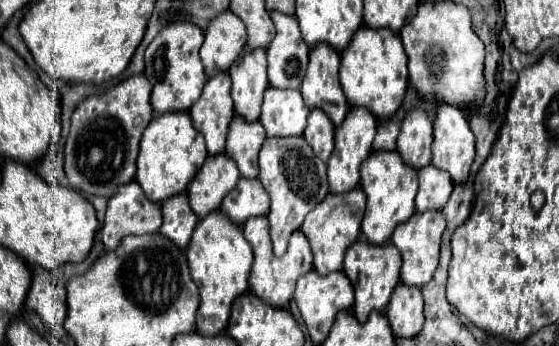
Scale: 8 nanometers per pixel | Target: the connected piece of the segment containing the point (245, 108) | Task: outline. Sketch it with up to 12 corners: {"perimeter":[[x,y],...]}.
{"perimeter":[[244,46],[228,72],[236,112],[258,120],[266,50]]}

